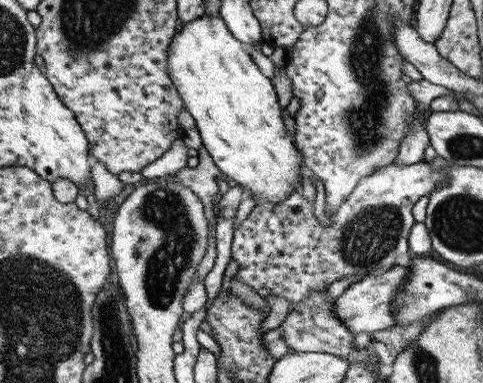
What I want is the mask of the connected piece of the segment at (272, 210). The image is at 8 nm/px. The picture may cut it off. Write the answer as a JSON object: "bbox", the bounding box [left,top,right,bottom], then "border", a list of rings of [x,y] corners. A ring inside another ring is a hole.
{"bbox":[231,161,448,307],"border":[[[422,161],[418,164],[411,165],[402,165],[395,162],[387,167],[377,168],[370,176],[366,176],[364,179],[360,180],[359,184],[356,186],[355,191],[352,194],[348,195],[344,202],[340,204],[336,212],[333,212],[329,217],[332,220],[330,226],[324,226],[322,222],[318,221],[318,218],[314,215],[314,200],[308,201],[304,198],[304,194],[299,190],[292,190],[291,195],[286,197],[282,202],[279,202],[277,205],[269,203],[268,201],[258,202],[253,210],[248,214],[248,217],[235,229],[233,234],[233,241],[231,244],[231,258],[236,260],[238,265],[238,272],[235,274],[235,278],[248,284],[256,294],[259,294],[261,297],[272,296],[282,296],[289,300],[292,307],[296,307],[296,304],[306,300],[313,292],[317,290],[325,290],[329,287],[332,282],[336,280],[342,280],[344,276],[352,276],[352,274],[358,274],[358,276],[365,277],[367,274],[377,274],[379,272],[390,270],[396,262],[398,256],[402,257],[402,254],[408,252],[408,234],[410,234],[411,228],[414,226],[414,218],[412,218],[412,206],[415,206],[414,202],[419,202],[418,198],[423,198],[426,194],[430,194],[430,191],[435,191],[436,186],[440,182],[444,182],[446,179],[446,174],[448,174],[448,167],[440,169],[440,171],[430,172],[430,166],[428,162]]]}

